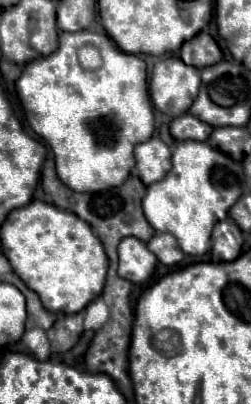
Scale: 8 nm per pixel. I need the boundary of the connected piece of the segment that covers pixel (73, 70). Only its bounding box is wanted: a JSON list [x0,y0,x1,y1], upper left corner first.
[17,31,155,193]

